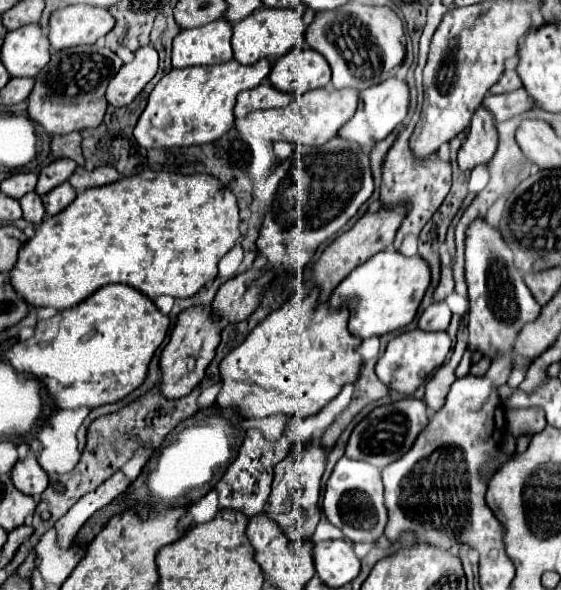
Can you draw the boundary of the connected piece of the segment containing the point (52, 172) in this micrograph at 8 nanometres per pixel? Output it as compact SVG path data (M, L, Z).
M57 159L57 161L49 163L47 167L41 169L35 191L37 191L39 195L43 195L43 193L51 191L53 187L65 183L65 181L73 175L75 167L77 167L77 163L73 163L71 159Z

